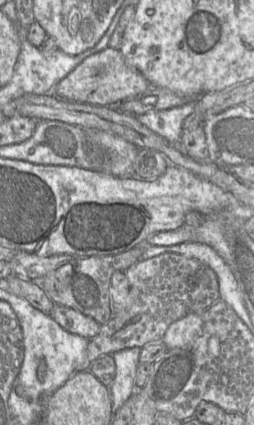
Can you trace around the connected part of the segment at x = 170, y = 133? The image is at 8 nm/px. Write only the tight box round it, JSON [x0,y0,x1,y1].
[138,98,195,144]

